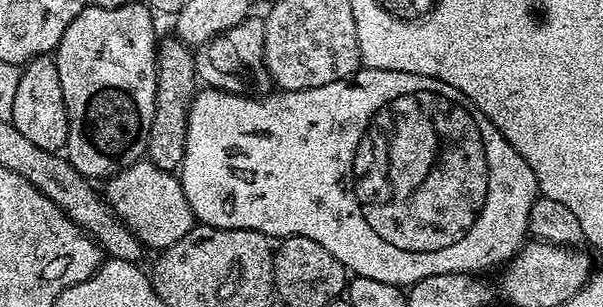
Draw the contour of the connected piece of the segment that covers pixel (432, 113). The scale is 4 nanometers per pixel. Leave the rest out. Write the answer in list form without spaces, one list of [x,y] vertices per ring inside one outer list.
[[[359,68],[352,77],[324,84],[320,88],[307,90],[284,90],[270,92],[265,96],[233,94],[223,90],[202,88],[195,93],[186,117],[186,147],[180,167],[180,181],[184,196],[192,208],[195,219],[201,225],[228,228],[229,230],[251,230],[260,232],[274,240],[292,236],[308,236],[320,239],[324,248],[340,260],[351,275],[368,280],[384,280],[384,284],[396,284],[409,288],[428,276],[441,274],[481,275],[482,270],[493,266],[505,267],[510,259],[526,245],[530,234],[528,216],[532,204],[540,196],[538,181],[528,168],[528,160],[504,140],[504,136],[452,84],[444,84],[438,78],[420,76],[412,72],[395,70],[372,70]]]

